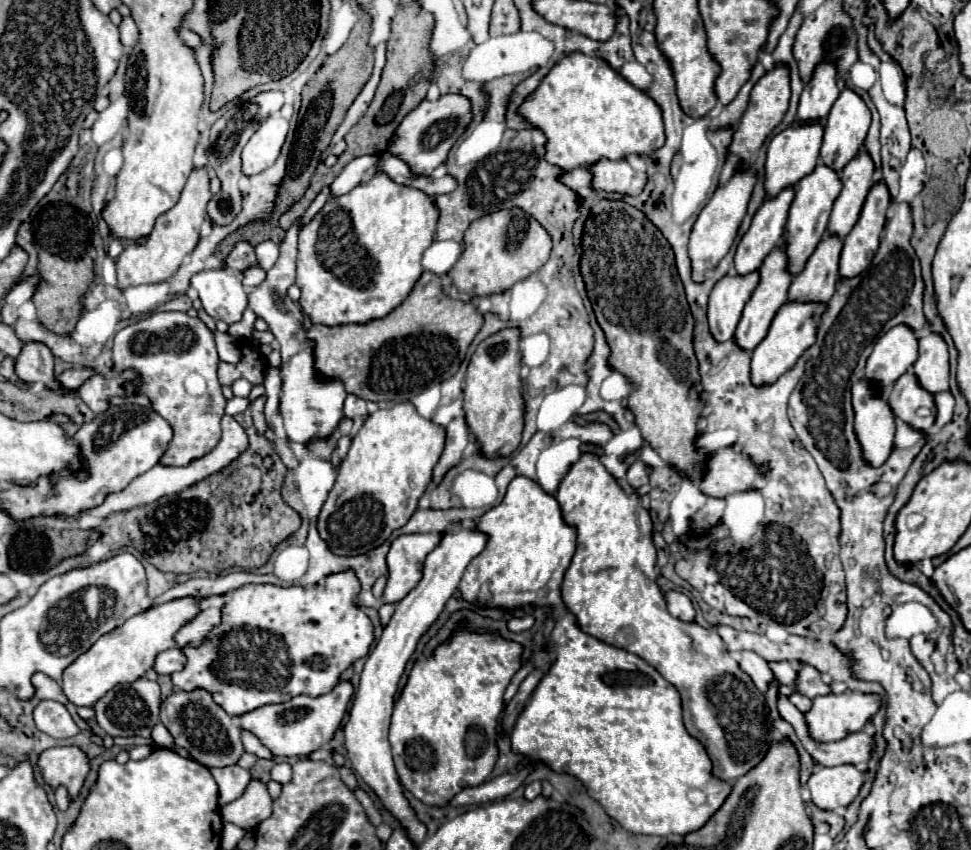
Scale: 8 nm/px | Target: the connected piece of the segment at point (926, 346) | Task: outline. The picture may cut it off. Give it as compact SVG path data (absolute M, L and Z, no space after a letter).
M929 333L919 339L919 359L913 373L929 393L949 389L949 347L939 333Z

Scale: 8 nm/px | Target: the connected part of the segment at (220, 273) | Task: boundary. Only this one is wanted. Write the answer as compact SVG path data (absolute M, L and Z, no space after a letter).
M229 269L199 271L191 279L191 287L197 289L203 309L213 319L235 323L247 309L247 291L241 277Z

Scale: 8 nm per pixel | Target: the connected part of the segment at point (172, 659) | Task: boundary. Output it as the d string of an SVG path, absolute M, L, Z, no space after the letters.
M179 647L175 649L167 649L163 653L159 653L159 657L155 659L155 671L157 673L175 673L181 671L187 663L187 657L183 655L183 651Z

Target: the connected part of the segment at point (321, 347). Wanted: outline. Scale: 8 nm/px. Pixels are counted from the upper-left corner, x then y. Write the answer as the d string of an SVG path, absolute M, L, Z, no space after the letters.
M425 271L409 293L409 297L389 315L367 323L351 323L337 327L311 325L307 337L315 341L315 369L319 369L323 377L339 377L347 385L349 393L367 401L403 403L421 393L425 385L451 379L457 373L461 361L465 359L467 347L479 333L481 325L483 315L477 311L477 305L473 301L449 297L441 287L441 277L431 271Z

